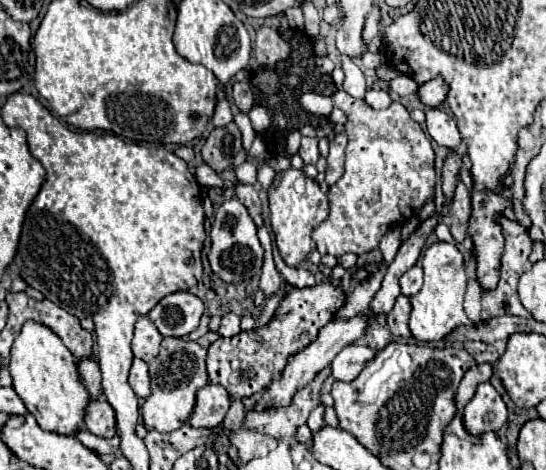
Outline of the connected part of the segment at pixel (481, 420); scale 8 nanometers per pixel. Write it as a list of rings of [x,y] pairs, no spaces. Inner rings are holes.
[[[486,381],[478,385],[476,395],[464,407],[462,415],[466,429],[472,435],[482,435],[486,431],[498,431],[506,423],[508,411],[502,401],[502,395],[490,381]]]

